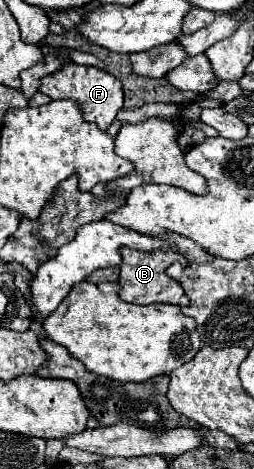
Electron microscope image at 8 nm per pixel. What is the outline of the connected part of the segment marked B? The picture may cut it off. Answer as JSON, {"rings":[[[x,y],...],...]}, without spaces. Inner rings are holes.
{"rings":[[[123,247],[121,249],[121,273],[119,273],[119,297],[127,303],[139,303],[139,305],[151,305],[151,303],[171,303],[171,305],[179,305],[185,307],[189,303],[189,299],[185,297],[181,285],[177,281],[173,281],[171,277],[165,275],[165,269],[175,263],[175,261],[183,261],[183,257],[179,253],[173,251],[137,251],[137,249],[129,249]]]}

